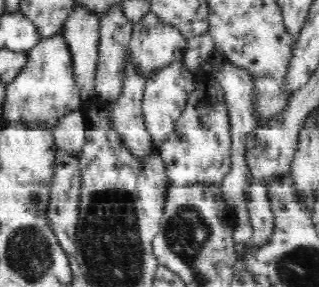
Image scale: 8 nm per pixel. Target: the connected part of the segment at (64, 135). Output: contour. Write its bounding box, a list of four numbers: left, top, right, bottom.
[53,111,86,155]

